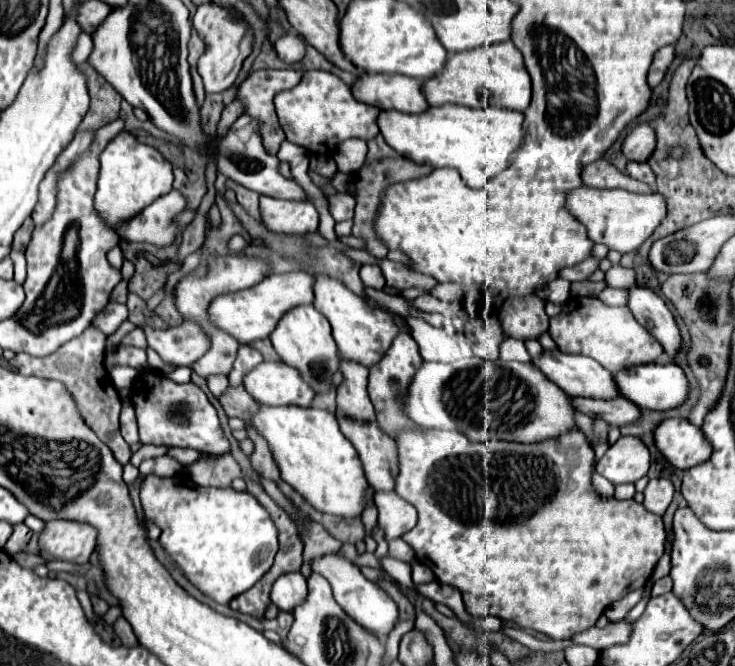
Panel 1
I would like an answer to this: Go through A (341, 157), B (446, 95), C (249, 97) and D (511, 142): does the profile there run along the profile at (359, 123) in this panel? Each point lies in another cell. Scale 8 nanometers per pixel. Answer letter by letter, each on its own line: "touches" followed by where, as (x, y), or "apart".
A: touches (348, 139)
B: apart
C: touches (274, 104)
D: touches (377, 122)

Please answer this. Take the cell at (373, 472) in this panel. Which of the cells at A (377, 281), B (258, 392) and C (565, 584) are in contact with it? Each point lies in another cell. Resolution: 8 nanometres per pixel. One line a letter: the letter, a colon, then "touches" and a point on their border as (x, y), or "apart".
A: apart
B: apart
C: touches (396, 464)

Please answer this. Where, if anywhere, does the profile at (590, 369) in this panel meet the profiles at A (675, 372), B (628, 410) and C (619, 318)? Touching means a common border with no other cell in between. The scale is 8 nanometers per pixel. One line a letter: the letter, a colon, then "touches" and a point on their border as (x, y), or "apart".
A: touches (618, 385)
B: touches (597, 398)
C: touches (589, 357)

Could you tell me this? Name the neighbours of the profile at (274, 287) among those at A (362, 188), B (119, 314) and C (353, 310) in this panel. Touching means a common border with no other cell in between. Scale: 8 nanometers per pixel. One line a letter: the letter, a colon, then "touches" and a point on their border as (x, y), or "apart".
A: apart
B: apart
C: touches (312, 289)

